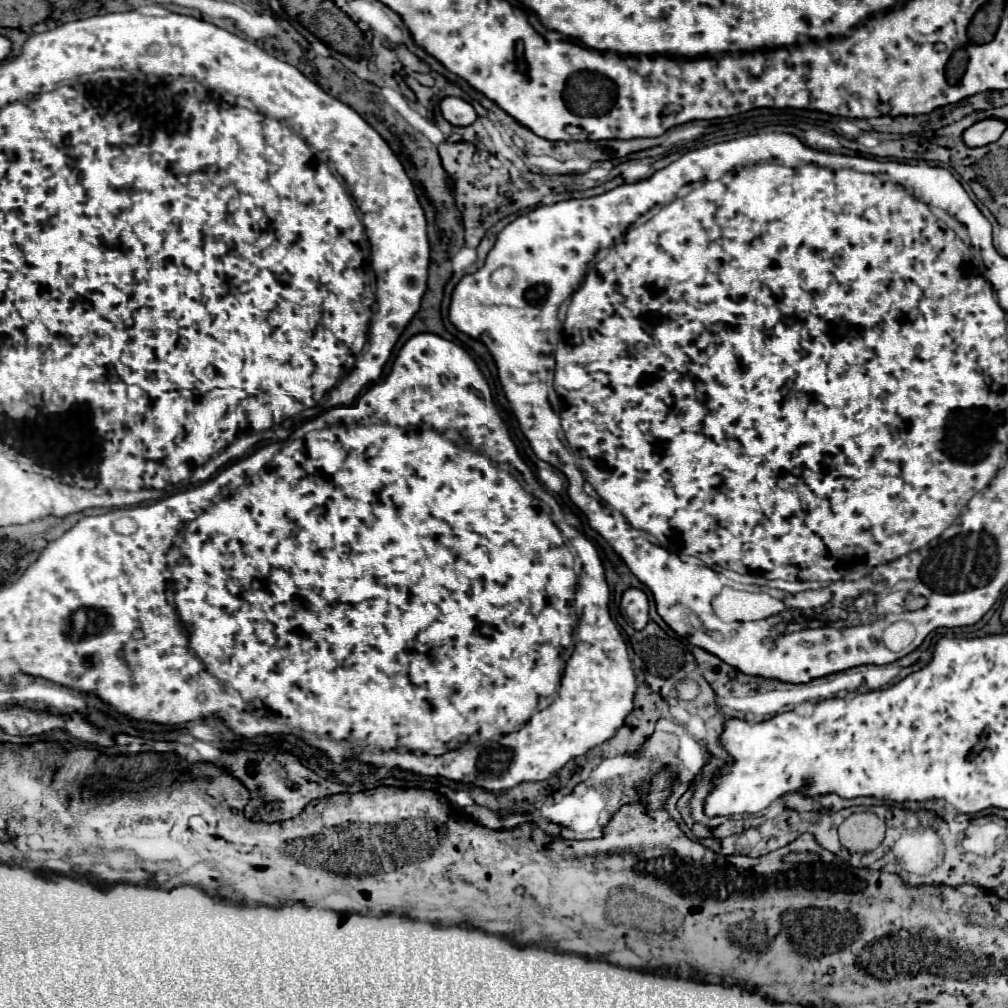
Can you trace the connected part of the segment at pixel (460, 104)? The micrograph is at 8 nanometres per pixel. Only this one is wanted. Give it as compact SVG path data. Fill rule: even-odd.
M444 97L440 103L440 109L442 109L444 119L450 121L452 125L466 127L466 125L472 125L476 121L474 107L460 97Z

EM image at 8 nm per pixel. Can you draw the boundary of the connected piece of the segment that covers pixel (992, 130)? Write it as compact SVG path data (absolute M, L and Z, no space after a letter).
M990 117L990 119L982 119L974 123L970 129L964 131L962 137L968 147L982 147L982 145L998 141L1004 131L1006 131L1006 121L998 121Z

